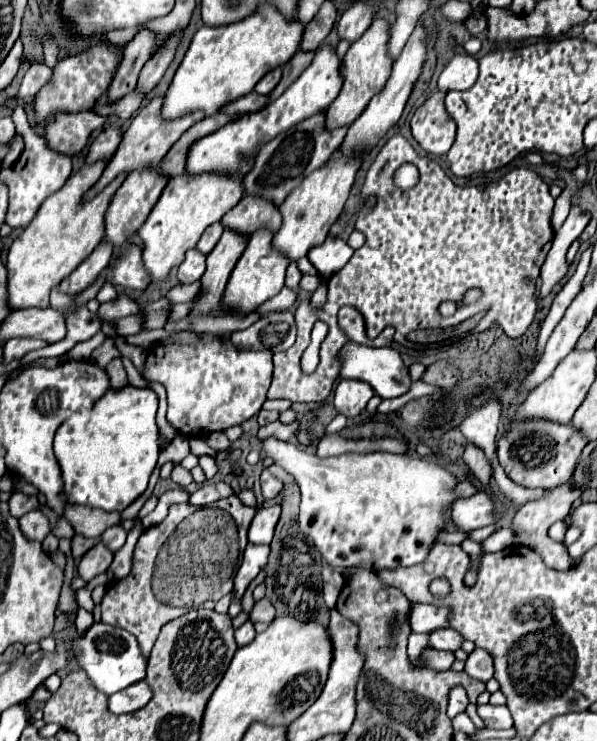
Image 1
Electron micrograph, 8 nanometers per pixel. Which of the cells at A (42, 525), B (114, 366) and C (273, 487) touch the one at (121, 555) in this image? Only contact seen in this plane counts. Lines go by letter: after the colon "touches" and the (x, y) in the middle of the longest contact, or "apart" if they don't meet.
A: apart
B: apart
C: apart

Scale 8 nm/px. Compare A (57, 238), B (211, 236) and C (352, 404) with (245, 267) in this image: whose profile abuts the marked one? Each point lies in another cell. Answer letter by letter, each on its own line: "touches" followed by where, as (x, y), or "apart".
A: apart
B: apart
C: apart

